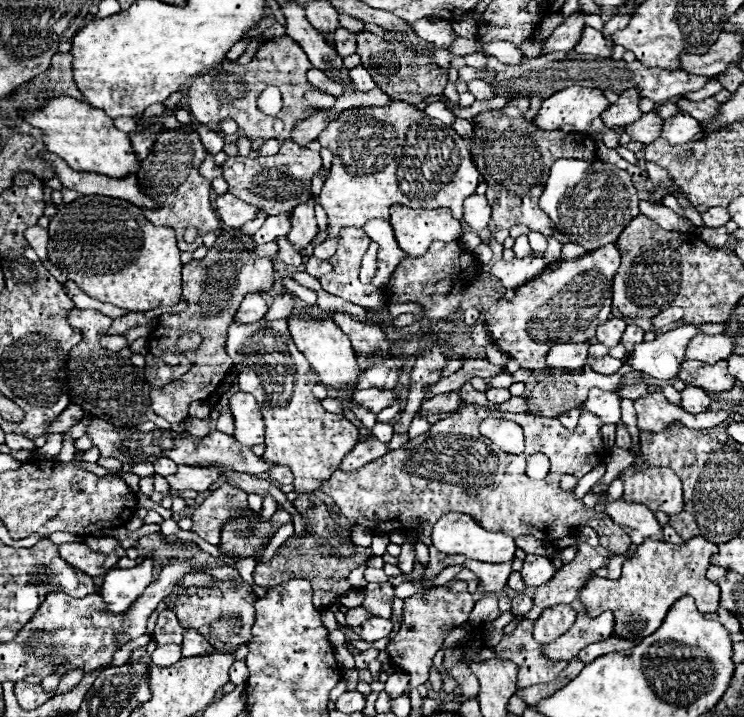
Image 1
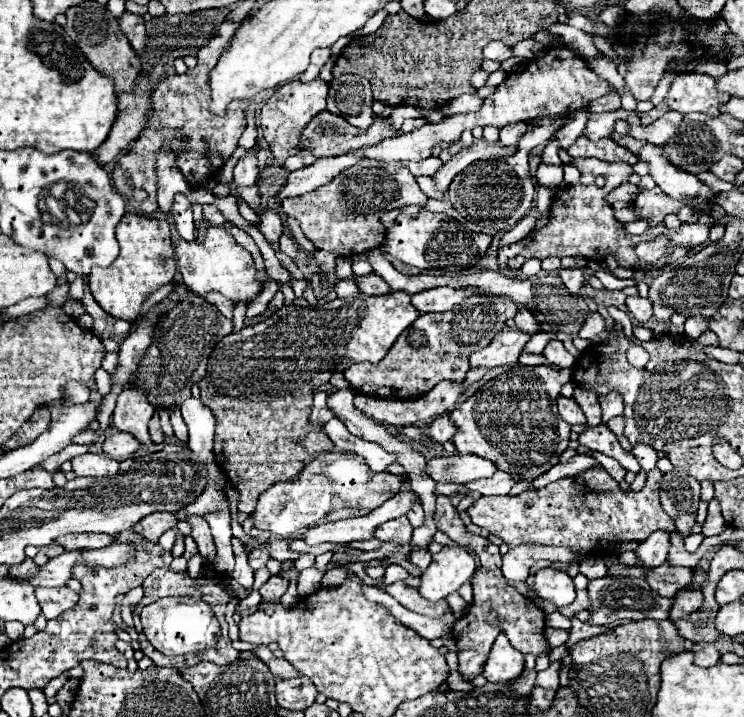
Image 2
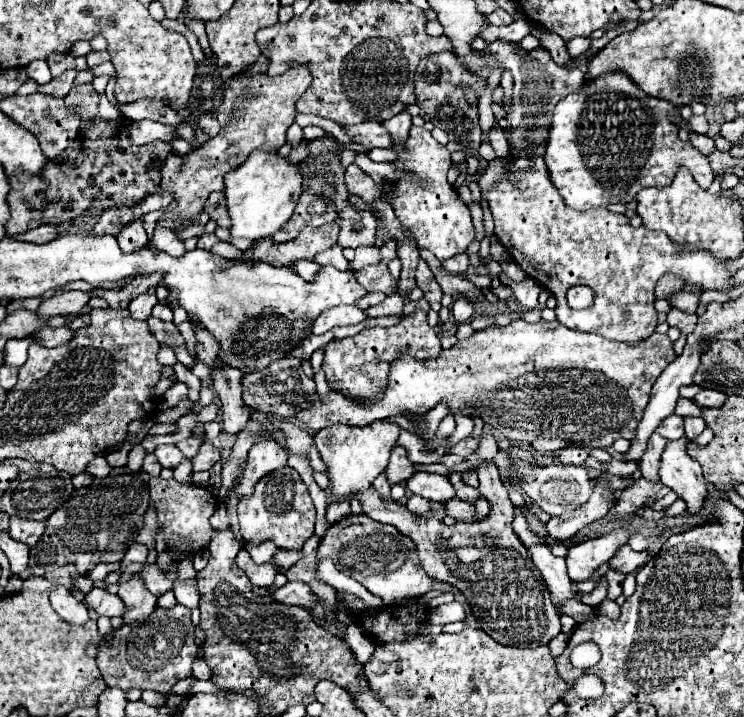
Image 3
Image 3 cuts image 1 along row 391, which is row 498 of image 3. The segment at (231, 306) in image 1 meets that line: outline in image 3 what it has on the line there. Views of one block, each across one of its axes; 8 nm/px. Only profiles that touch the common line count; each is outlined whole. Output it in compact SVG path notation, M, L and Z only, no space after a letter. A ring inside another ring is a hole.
M150 478L150 502L154 504L158 512L158 524L164 526L164 534L174 538L188 538L198 544L198 550L208 546L208 542L214 536L214 528L210 526L210 516L216 510L216 498L214 494L196 484L180 484L174 478L162 480L162 478Z

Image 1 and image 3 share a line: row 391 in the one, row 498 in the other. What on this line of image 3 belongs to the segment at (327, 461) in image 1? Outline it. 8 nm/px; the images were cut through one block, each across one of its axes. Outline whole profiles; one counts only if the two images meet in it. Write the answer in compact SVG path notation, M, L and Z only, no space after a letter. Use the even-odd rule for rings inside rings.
M282 466L270 472L268 476L262 476L254 484L250 496L242 496L242 500L238 502L238 518L240 518L240 536L244 542L258 544L270 540L278 548L300 550L302 544L314 534L316 510L300 474L290 466Z

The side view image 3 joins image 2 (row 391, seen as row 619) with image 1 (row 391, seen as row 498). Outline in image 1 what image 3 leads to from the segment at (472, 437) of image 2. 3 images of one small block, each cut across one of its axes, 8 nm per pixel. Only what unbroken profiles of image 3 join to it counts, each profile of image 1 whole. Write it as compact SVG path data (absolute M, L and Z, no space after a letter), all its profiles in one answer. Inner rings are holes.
M378 388L358 390L358 392L354 394L354 402L356 402L356 404L360 404L360 406L370 408L374 414L378 414L380 410L384 410L384 408L392 406L392 404L394 404L394 400L396 400L396 396L394 396L394 394L390 394L390 392L382 392L382 390L378 390ZM489 388L485 392L485 396L494 404L502 404L502 402L510 400L510 390L508 388Z

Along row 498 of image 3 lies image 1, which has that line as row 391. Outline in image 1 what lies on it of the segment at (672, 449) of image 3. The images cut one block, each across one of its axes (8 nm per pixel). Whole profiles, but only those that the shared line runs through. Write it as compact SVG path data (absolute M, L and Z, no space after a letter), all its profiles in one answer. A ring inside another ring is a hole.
M686 386L686 390L682 390L682 408L690 414L700 414L700 412L706 412L708 406L712 404L712 398L702 390L702 388L696 388L696 386Z

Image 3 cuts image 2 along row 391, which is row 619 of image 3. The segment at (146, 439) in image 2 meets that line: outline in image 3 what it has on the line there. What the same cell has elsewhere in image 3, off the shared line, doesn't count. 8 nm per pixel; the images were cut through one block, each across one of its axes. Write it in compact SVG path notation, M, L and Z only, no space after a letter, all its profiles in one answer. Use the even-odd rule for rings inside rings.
M132 576L128 582L120 582L118 596L126 604L126 612L122 616L124 622L146 620L156 608L156 596L144 586L140 576Z

